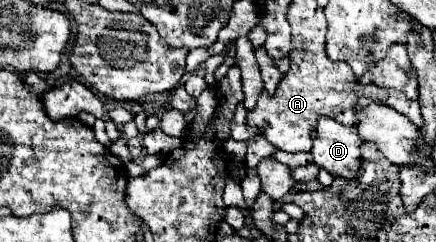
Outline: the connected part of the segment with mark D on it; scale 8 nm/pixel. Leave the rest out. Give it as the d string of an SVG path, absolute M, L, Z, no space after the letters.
M321 118L317 122L311 154L315 164L331 176L355 180L361 170L361 144L363 140L359 138L357 128L343 126L331 118Z

